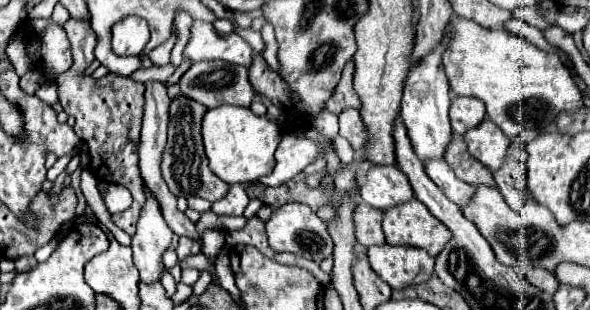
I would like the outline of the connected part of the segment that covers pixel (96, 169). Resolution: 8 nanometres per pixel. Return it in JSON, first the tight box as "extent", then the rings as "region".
{"extent":[53,18,145,235],"region":[[[70,18],[64,26],[67,36],[71,37],[71,45],[73,45],[73,59],[75,63],[71,65],[69,71],[57,75],[53,81],[57,85],[57,93],[59,93],[59,103],[63,105],[65,113],[67,115],[73,115],[75,117],[75,133],[77,137],[87,145],[89,149],[89,157],[91,157],[91,163],[89,163],[89,171],[99,179],[99,181],[105,181],[105,183],[119,183],[119,185],[125,185],[131,195],[133,195],[133,207],[125,209],[123,213],[117,213],[113,215],[113,221],[117,227],[121,227],[125,233],[133,235],[135,233],[135,223],[137,223],[137,217],[139,217],[139,209],[143,207],[143,201],[145,201],[145,193],[143,193],[143,179],[141,179],[141,173],[139,173],[139,167],[137,167],[137,147],[139,147],[139,131],[141,131],[141,117],[143,117],[143,89],[145,85],[143,83],[135,83],[133,79],[129,77],[123,77],[123,75],[117,75],[117,73],[111,73],[111,75],[105,75],[103,79],[93,79],[91,75],[85,75],[85,69],[95,61],[95,55],[93,55],[93,49],[97,45],[97,35],[91,27],[90,20],[78,21]]]}

